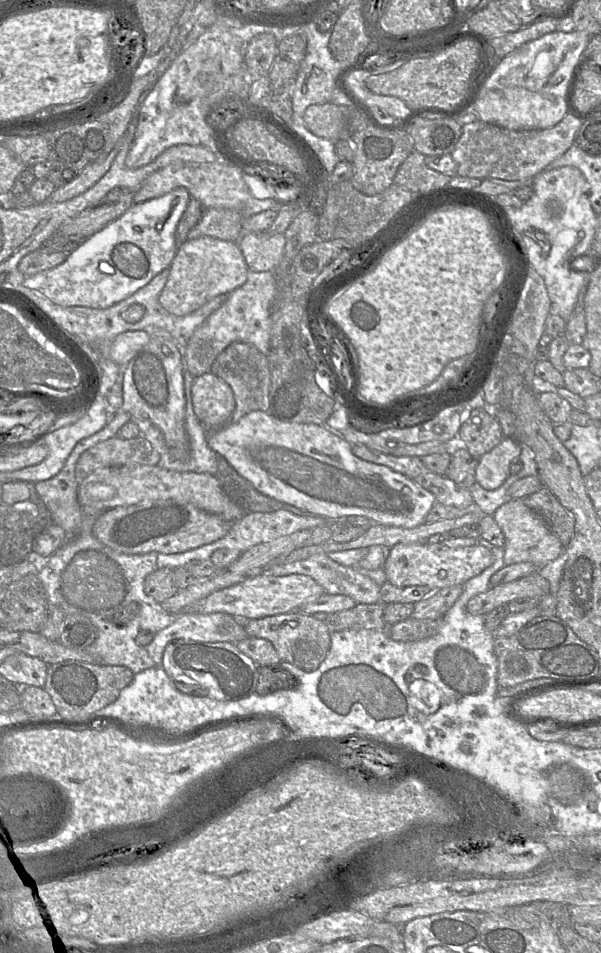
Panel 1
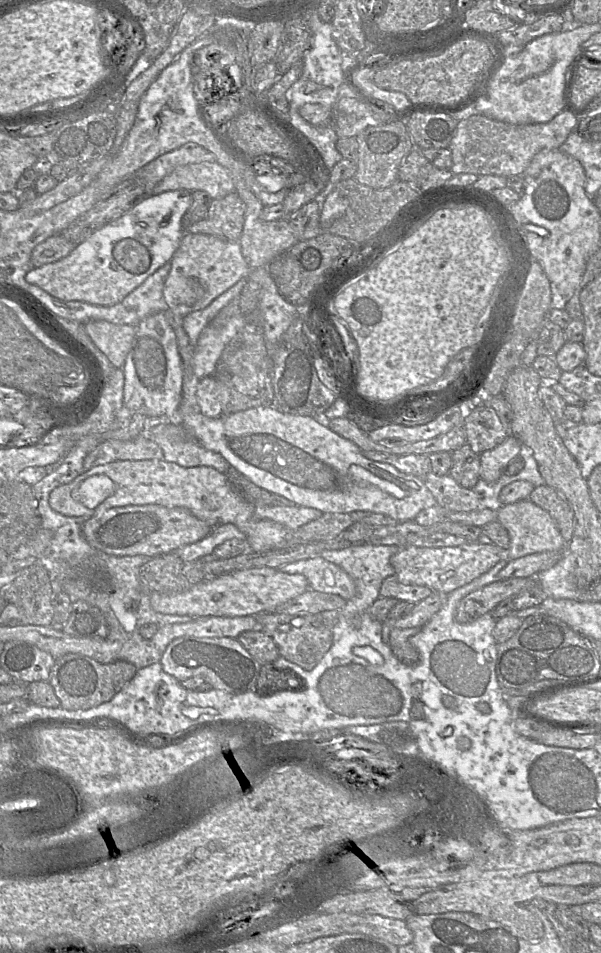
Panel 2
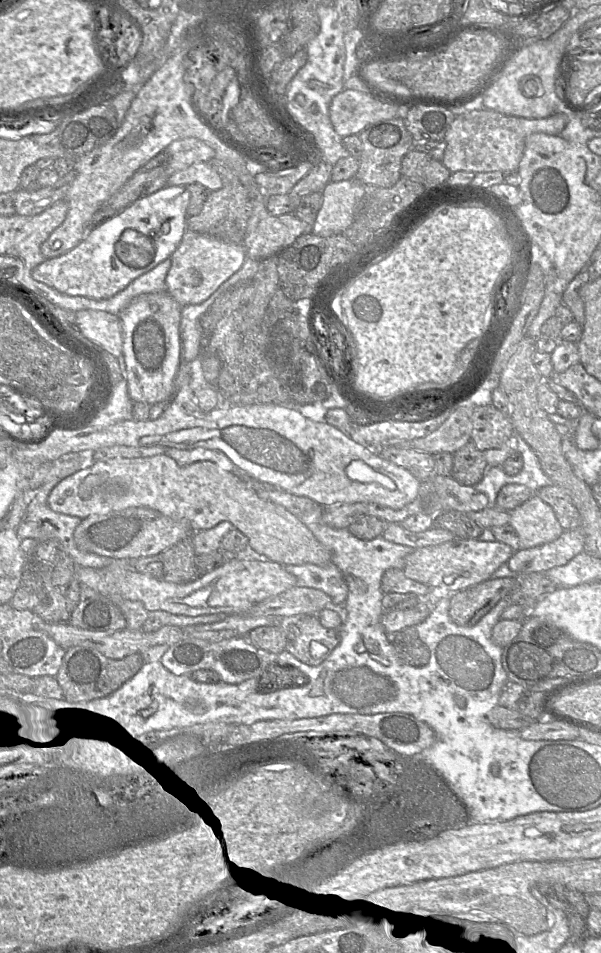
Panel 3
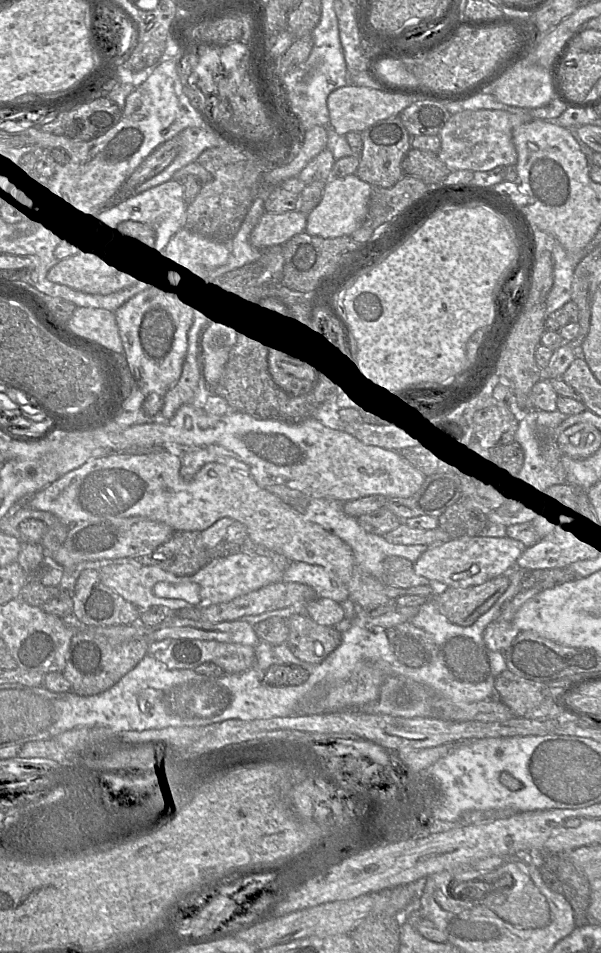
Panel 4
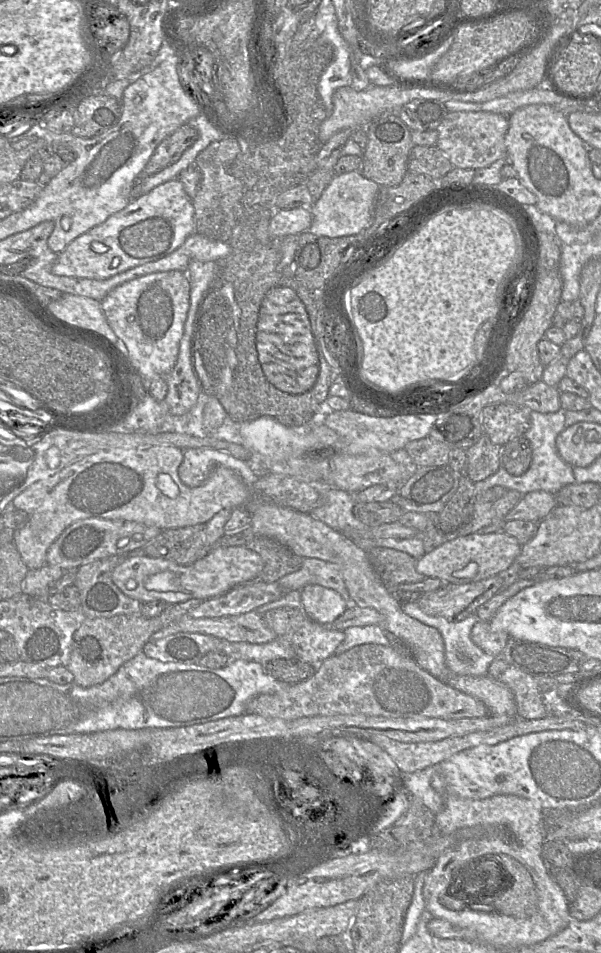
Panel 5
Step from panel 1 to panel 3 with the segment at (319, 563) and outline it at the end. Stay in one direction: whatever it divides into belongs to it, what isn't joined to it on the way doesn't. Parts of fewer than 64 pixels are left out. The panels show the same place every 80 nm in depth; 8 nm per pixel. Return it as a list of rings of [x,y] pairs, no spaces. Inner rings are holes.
[[[332,563],[326,566],[303,564],[284,567],[297,578],[298,586],[321,590],[331,597],[335,605],[344,604],[348,598],[348,585],[344,576]]]

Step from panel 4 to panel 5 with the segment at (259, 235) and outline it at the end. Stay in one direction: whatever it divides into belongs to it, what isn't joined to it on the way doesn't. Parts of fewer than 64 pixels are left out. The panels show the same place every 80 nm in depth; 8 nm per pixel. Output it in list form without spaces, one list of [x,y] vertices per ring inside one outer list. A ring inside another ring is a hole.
[[[308,207],[275,209],[269,221],[271,239],[288,235],[300,235],[308,231],[312,224],[312,214]]]

